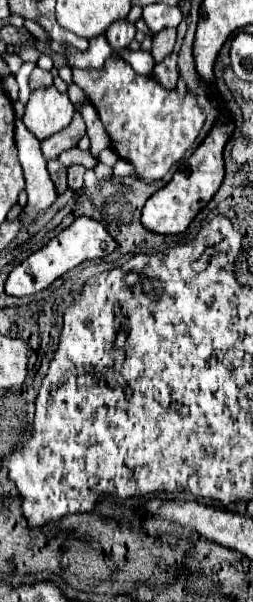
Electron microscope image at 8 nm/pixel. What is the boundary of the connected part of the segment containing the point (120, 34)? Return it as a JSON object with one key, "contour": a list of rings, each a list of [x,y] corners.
{"contour":[[[116,22],[110,30],[106,30],[108,44],[114,52],[124,50],[134,40],[134,34],[136,34],[136,28],[132,22]]]}

